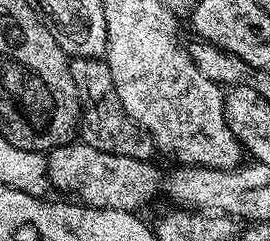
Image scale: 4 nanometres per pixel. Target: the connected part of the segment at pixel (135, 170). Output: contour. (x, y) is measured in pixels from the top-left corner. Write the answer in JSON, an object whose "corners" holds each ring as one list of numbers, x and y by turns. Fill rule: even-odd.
{"corners":[[70,140,48,151,45,163,50,187,69,194,65,196,76,196,86,206,137,212,161,190,161,174,152,161,140,162,131,156,99,152,99,148,91,148,80,140]]}

